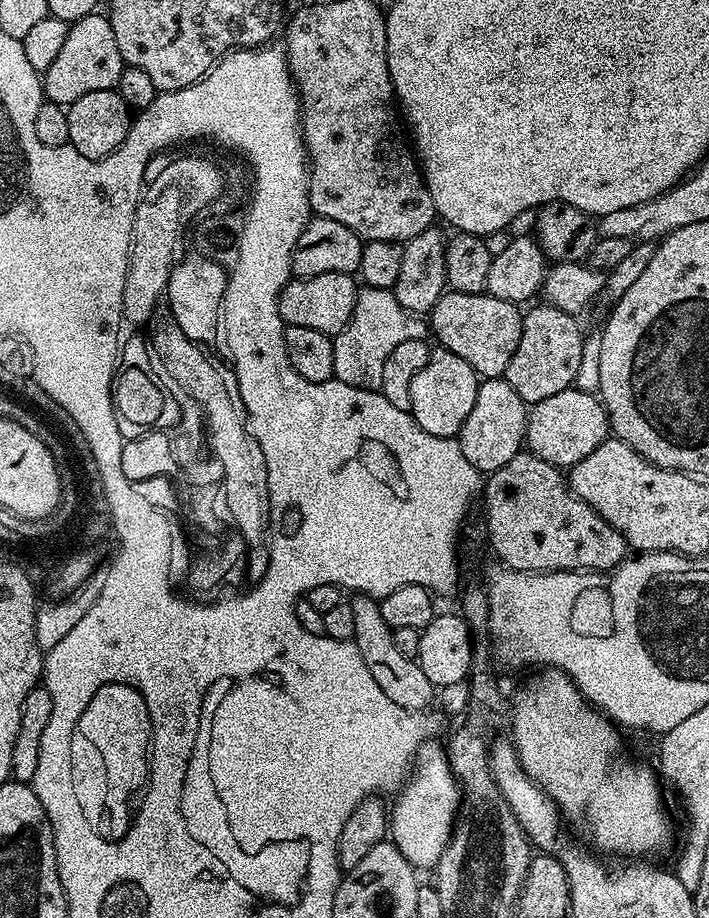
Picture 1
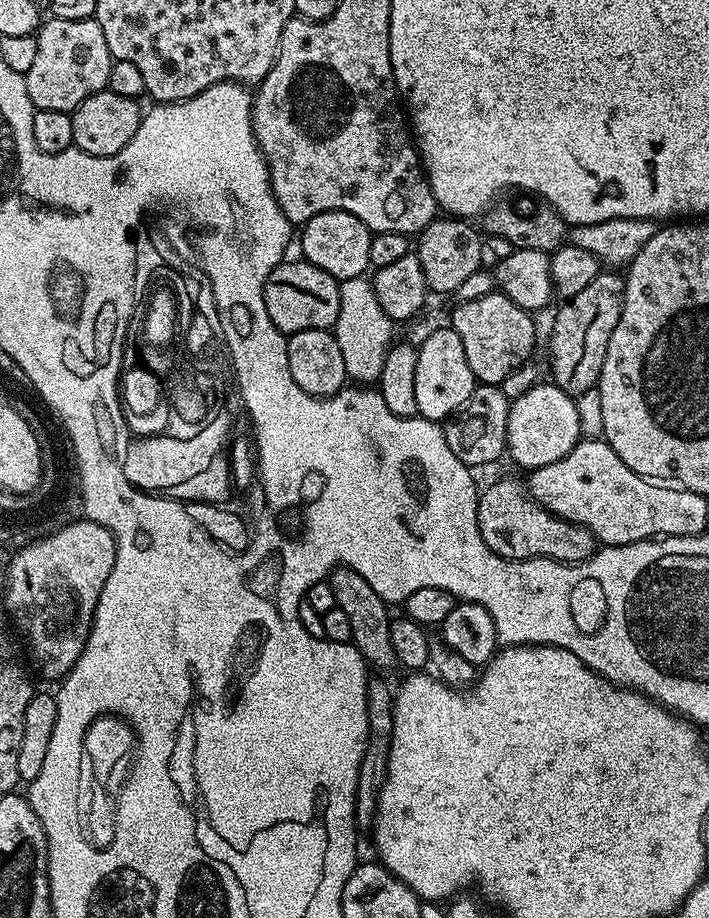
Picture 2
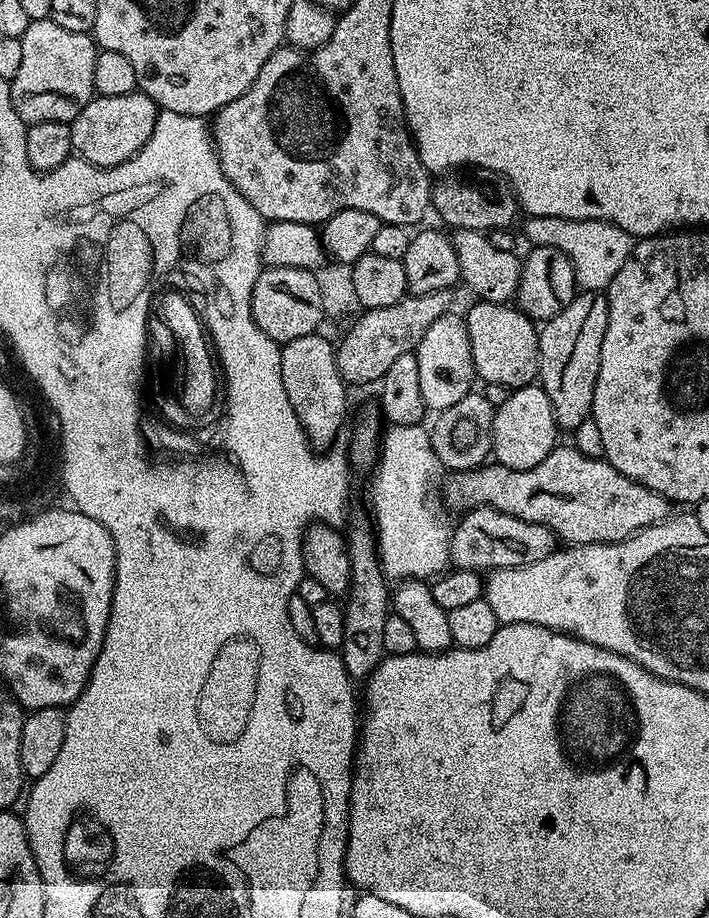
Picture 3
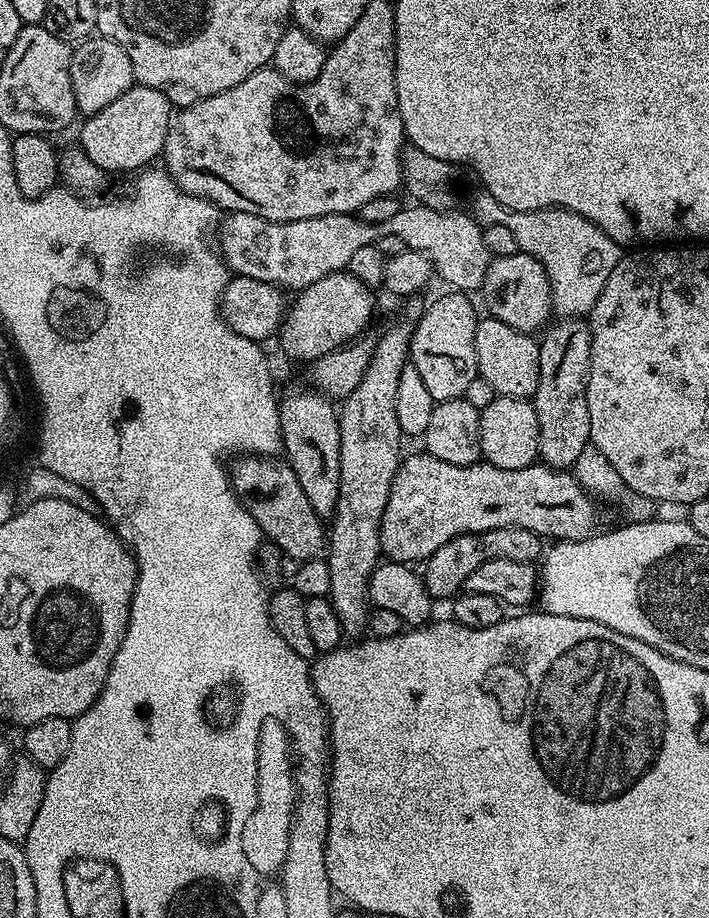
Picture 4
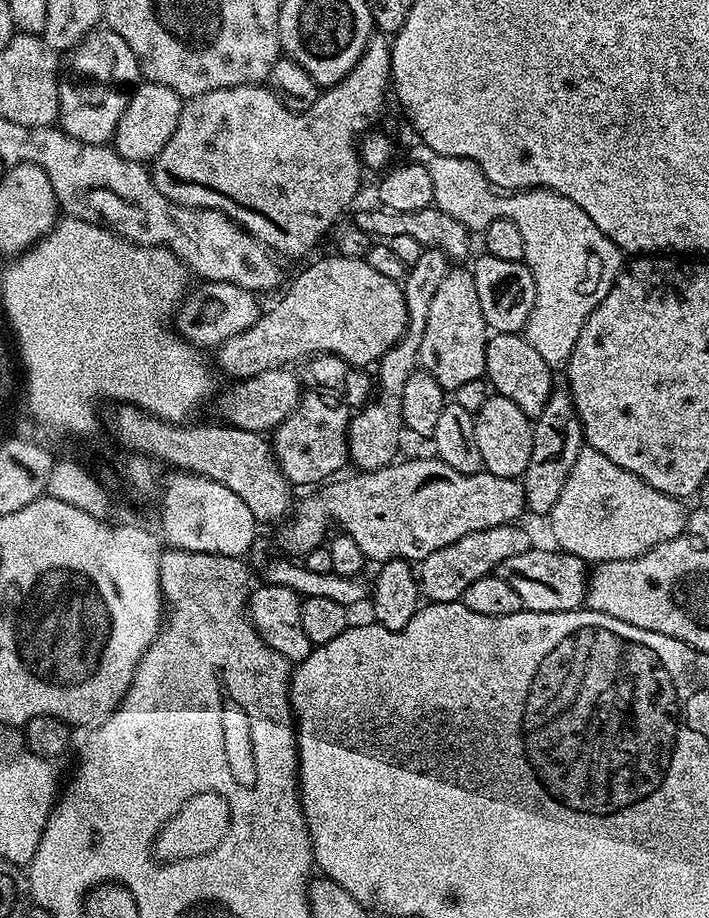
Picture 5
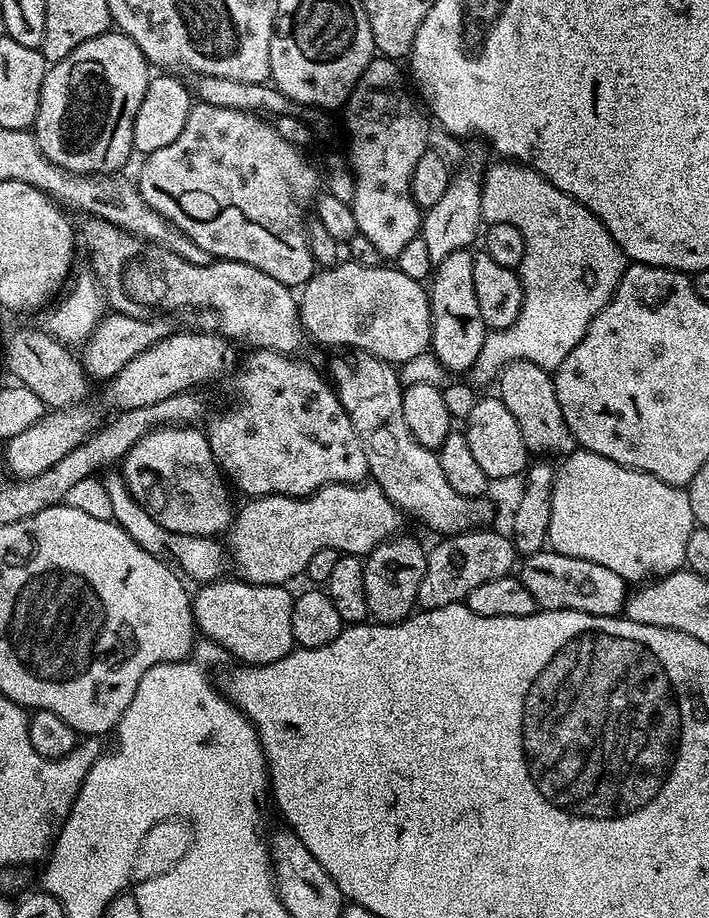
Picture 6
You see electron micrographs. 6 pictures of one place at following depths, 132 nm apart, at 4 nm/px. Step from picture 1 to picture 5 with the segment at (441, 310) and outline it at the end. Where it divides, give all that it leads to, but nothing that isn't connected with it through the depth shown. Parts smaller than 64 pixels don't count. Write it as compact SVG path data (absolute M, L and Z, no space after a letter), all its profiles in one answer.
M498 332L488 337L486 346L486 362L484 363L484 376L493 384L495 395L510 398L522 414L529 418L535 418L546 410L546 402L552 396L554 385L552 385L553 368L548 365L546 358L530 346L530 342L523 335L514 332Z

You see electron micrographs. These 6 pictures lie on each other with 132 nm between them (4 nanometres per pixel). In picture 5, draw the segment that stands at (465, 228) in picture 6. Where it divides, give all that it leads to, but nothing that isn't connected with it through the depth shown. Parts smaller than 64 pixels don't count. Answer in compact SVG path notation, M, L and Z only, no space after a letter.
M425 248L424 253L418 258L418 262L414 262L404 273L402 287L406 298L408 325L400 341L394 346L390 346L390 350L386 350L386 354L382 354L382 358L376 361L374 365L374 395L357 411L361 412L356 417L353 415L348 422L348 455L351 463L353 465L356 463L355 467L361 472L373 472L379 468L384 468L397 459L396 447L400 444L400 432L402 433L404 423L402 418L402 389L406 387L406 378L410 378L410 374L417 371L422 334L426 334L426 317L430 314L434 293L438 290L439 284L442 283L442 278L446 278L449 267L450 261L445 252L437 248Z

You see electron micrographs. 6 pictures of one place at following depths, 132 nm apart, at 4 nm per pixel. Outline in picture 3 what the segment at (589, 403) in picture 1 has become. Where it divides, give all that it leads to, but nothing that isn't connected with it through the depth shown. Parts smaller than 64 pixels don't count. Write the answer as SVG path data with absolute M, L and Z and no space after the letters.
M539 383L527 384L524 388L513 388L501 404L495 405L492 427L492 451L495 463L510 470L530 470L546 458L557 447L558 429L550 398L546 398Z

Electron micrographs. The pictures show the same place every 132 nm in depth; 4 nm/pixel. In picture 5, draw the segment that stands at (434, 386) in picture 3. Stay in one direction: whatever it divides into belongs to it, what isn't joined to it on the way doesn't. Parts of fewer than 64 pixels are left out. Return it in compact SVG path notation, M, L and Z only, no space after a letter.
M464 266L449 267L446 278L442 278L442 283L434 293L430 314L426 317L426 334L422 334L419 367L432 375L446 390L464 388L467 384L472 384L476 379L481 379L484 376L489 335L488 323L482 318L482 306L478 306L478 290L474 287L471 271Z

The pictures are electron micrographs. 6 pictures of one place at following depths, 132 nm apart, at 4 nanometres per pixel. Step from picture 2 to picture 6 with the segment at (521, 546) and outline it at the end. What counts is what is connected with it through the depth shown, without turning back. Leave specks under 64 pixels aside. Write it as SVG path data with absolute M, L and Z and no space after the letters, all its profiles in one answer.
M473 530L461 532L459 536L450 536L441 539L441 544L427 549L428 561L426 562L426 574L422 574L422 586L418 586L417 605L421 609L441 608L451 604L459 604L467 601L470 590L482 586L482 582L490 582L494 578L502 578L509 575L517 567L518 557L516 547L512 544L511 535L500 532L488 532L492 530Z

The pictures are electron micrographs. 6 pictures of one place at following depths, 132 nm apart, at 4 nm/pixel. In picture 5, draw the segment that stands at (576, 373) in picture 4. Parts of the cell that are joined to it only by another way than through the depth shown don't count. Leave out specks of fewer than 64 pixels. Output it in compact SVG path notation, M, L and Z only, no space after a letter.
M564 390L553 391L546 402L546 410L535 417L532 425L532 449L530 462L526 466L522 483L524 485L524 507L529 513L547 517L554 510L554 502L562 495L562 486L577 460L578 454L586 447L582 422L576 413L571 395Z

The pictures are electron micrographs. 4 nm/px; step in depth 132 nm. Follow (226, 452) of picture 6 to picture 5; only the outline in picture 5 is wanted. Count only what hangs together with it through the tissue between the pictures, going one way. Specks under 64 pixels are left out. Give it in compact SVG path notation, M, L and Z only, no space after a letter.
M305 391L296 409L271 433L272 455L276 457L276 464L289 485L319 485L321 482L331 481L337 474L345 471L344 463L349 463L349 417L340 416L339 410L335 408L337 405L331 399L328 401L323 398L328 399L319 391Z

